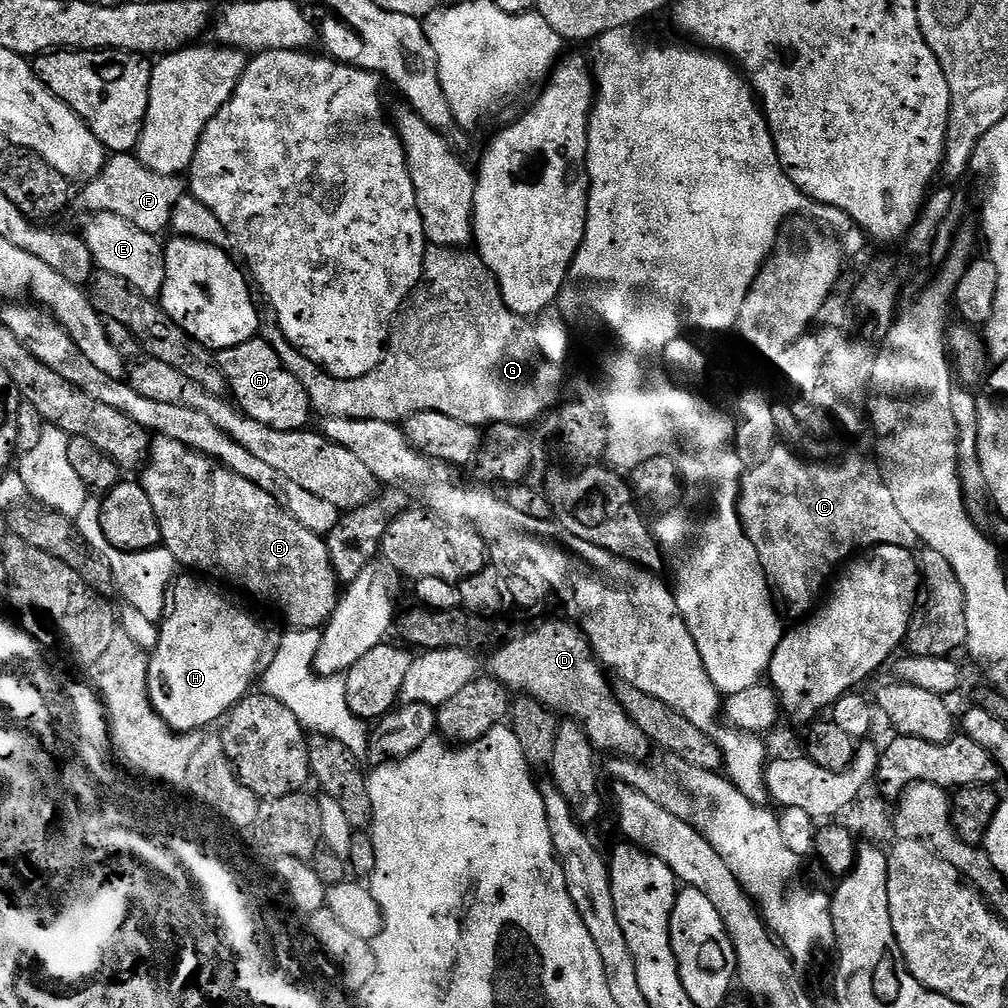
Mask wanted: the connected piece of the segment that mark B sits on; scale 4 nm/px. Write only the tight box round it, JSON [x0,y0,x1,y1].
[138,434,338,630]

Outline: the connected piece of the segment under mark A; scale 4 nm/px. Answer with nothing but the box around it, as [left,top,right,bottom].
[218,338,314,432]

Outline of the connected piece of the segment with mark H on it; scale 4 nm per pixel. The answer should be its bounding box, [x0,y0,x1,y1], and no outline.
[148,575,277,734]

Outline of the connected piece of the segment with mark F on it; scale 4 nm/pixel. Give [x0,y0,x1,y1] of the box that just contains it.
[80,154,186,234]

